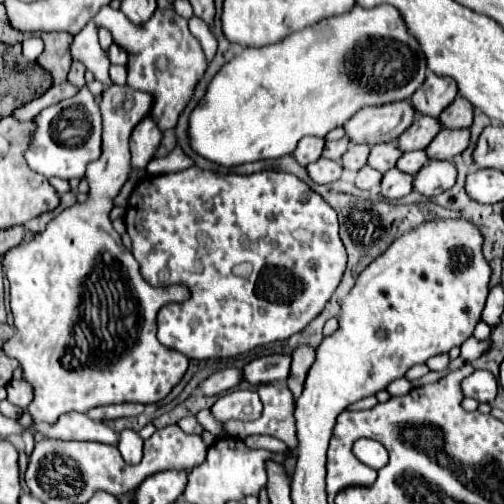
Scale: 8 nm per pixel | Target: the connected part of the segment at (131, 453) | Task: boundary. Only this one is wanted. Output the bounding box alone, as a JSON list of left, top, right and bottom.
[118,431,142,465]

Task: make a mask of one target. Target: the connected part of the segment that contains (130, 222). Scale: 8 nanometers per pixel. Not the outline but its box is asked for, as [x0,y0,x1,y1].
[124,167,346,359]

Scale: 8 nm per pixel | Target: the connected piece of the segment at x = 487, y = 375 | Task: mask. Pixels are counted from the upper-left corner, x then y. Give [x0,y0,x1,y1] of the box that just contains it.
[462,371,496,403]

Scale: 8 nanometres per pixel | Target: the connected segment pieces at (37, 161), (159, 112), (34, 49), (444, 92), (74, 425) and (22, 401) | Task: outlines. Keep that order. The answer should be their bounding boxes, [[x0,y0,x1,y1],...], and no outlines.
[[26,87,102,179],[94,5,208,131],[22,37,44,61],[412,71,458,117],[34,413,118,445],[6,379,32,409]]

